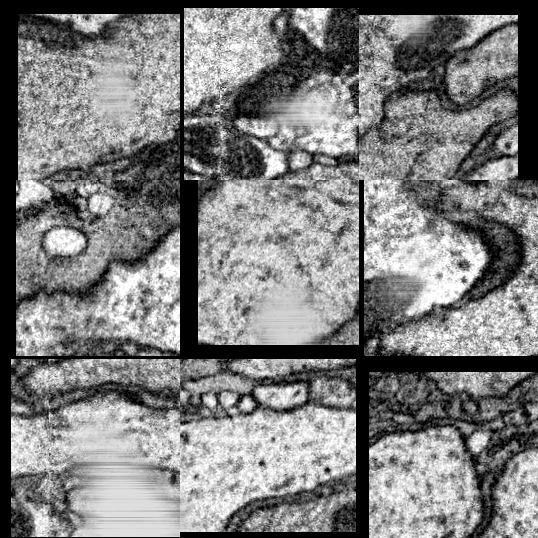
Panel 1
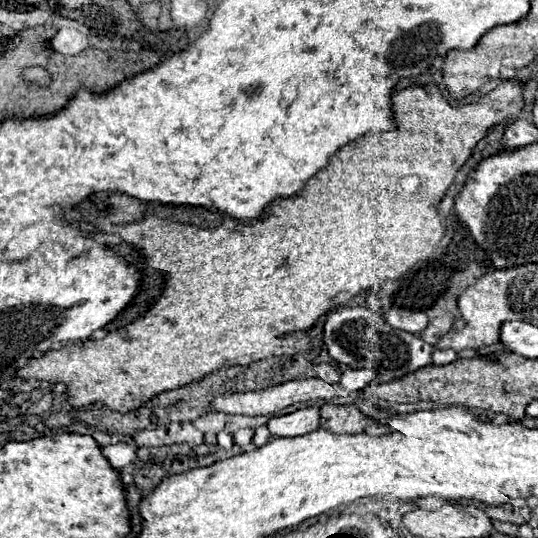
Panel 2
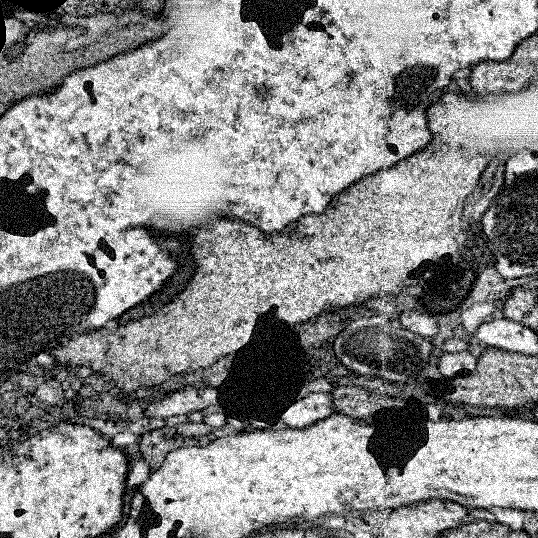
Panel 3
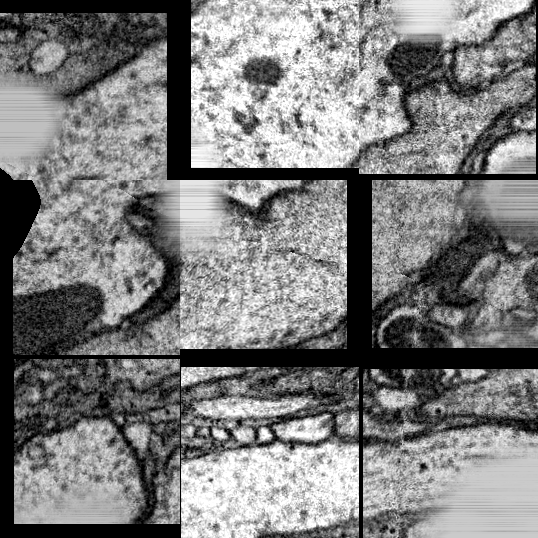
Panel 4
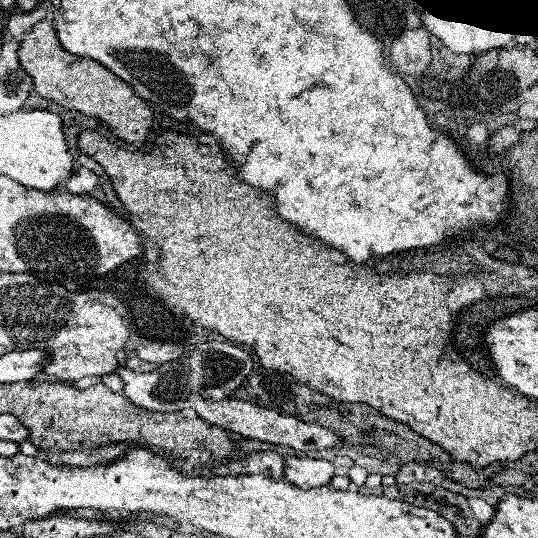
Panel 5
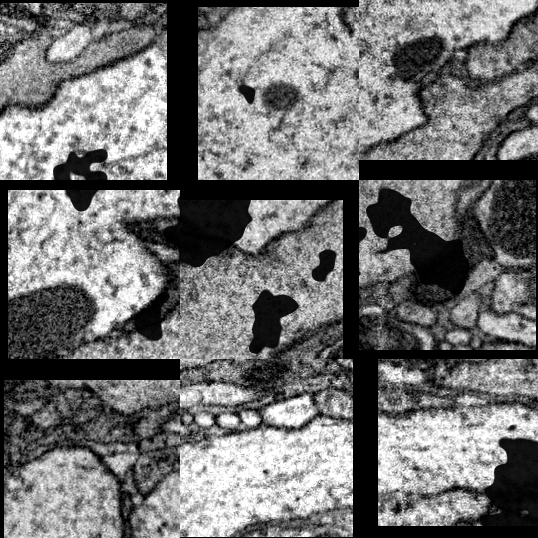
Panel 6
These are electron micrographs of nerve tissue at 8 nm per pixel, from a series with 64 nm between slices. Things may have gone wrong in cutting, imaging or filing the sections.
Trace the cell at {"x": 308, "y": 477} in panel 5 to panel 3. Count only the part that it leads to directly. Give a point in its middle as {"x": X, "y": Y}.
{"x": 316, "y": 406}

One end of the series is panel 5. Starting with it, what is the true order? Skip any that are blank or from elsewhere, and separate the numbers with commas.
5, 1, 2, 4, 6, 3

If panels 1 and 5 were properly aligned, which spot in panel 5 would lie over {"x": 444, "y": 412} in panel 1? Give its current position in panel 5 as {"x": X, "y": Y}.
{"x": 510, "y": 479}

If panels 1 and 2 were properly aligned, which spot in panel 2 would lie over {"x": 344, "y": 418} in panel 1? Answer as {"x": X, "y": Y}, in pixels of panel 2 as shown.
{"x": 347, "y": 444}

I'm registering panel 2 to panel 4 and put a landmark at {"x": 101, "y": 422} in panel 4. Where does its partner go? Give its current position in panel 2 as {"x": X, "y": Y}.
{"x": 80, "y": 436}

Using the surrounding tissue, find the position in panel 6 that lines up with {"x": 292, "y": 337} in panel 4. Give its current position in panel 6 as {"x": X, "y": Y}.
{"x": 265, "y": 358}

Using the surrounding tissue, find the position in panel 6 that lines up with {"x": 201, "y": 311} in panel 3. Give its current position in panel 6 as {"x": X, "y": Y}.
{"x": 185, "y": 331}

